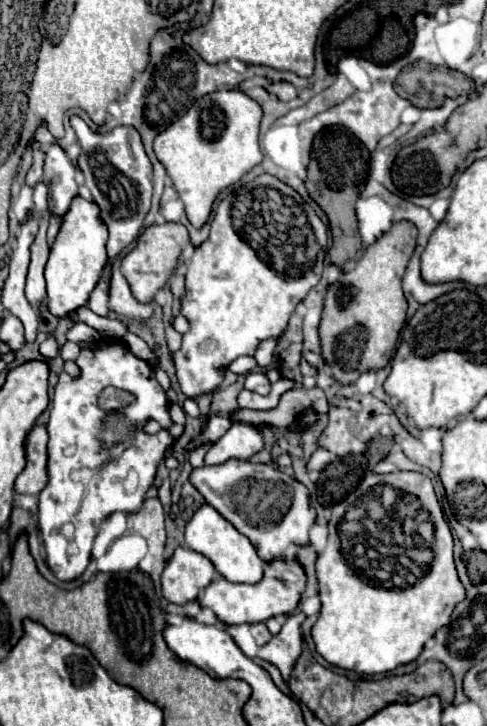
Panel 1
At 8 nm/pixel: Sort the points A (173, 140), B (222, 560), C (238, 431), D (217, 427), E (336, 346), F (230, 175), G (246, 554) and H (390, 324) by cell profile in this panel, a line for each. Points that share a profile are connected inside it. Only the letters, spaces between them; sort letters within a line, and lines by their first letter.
A F
B G
C
D
E H

